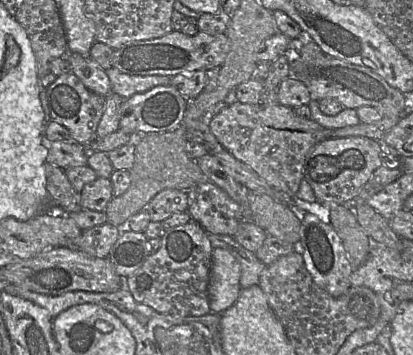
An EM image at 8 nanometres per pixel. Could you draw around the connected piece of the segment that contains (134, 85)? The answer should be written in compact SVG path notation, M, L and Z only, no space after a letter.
M109 68L106 71L111 82L112 90L124 99L151 90L157 86L171 85L173 76L137 76L120 72L116 68Z

